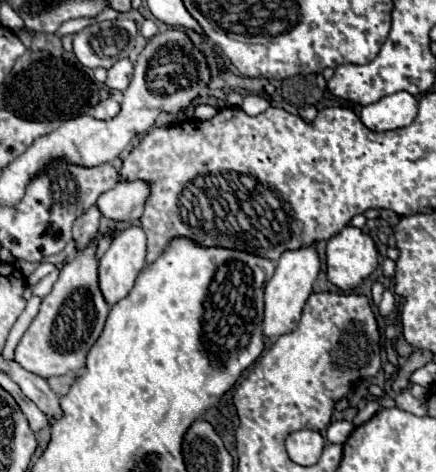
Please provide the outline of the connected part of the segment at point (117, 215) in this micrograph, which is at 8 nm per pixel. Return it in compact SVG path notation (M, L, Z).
M142 180L118 182L112 190L104 192L96 206L100 214L112 222L136 224L144 210L144 200L148 196L148 184Z

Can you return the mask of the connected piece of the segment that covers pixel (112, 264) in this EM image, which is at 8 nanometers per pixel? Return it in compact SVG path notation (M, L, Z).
M130 226L118 234L98 264L98 284L104 300L114 306L126 298L146 258L146 236L140 226Z

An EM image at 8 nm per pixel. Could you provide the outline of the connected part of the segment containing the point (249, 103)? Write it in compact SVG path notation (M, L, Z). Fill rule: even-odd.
M246 96L244 102L242 102L242 110L244 110L248 116L258 116L258 114L262 114L268 106L270 106L268 100L264 100L262 96Z

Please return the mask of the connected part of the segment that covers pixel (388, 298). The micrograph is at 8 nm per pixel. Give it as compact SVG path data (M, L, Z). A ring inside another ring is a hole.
M385 290L378 308L383 317L390 315L396 308L395 295L391 291Z

